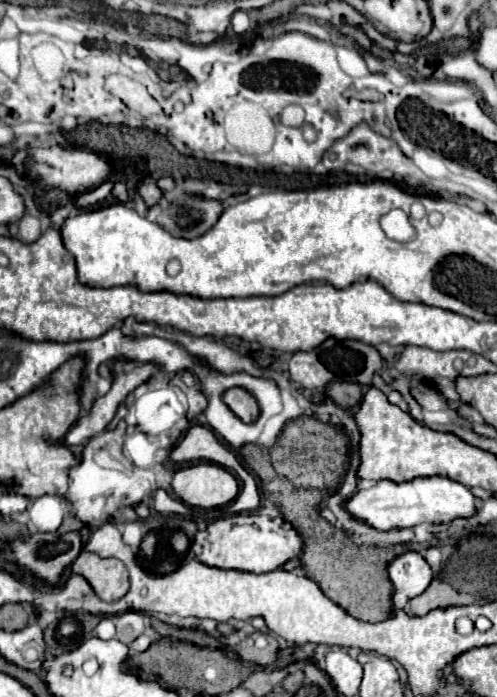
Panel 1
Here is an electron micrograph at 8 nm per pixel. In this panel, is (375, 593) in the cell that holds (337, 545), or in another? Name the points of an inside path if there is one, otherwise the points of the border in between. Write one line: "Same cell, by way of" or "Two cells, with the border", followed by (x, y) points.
Same cell, by way of (347, 575)

